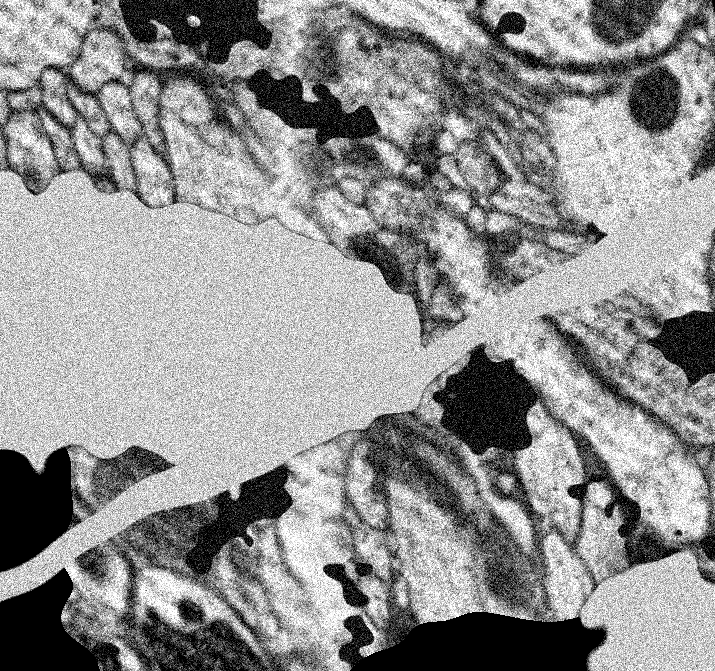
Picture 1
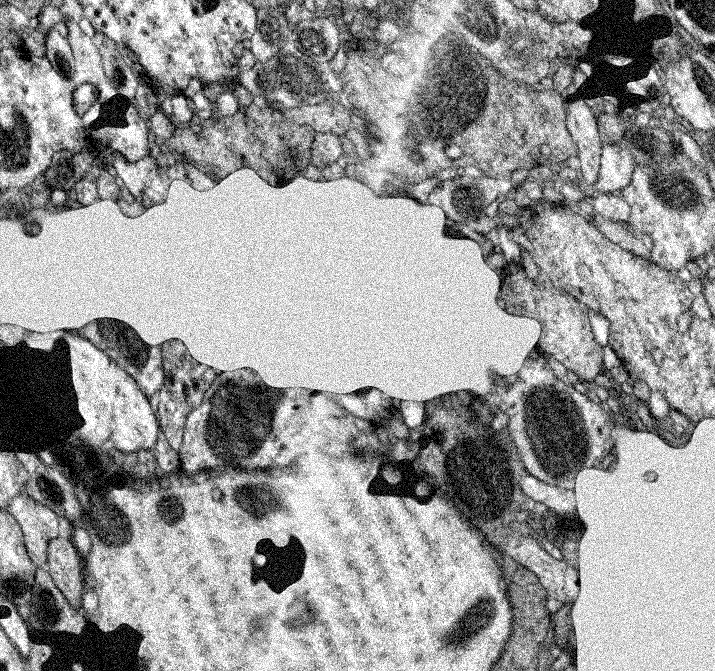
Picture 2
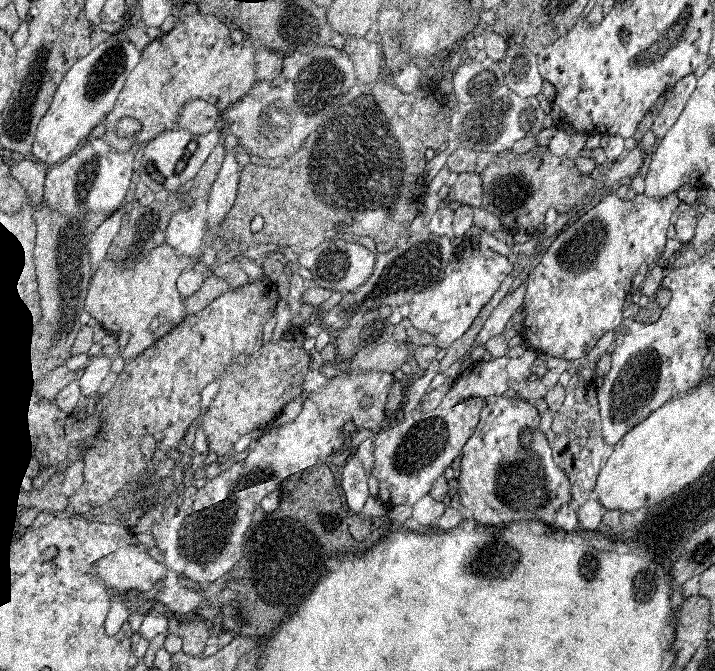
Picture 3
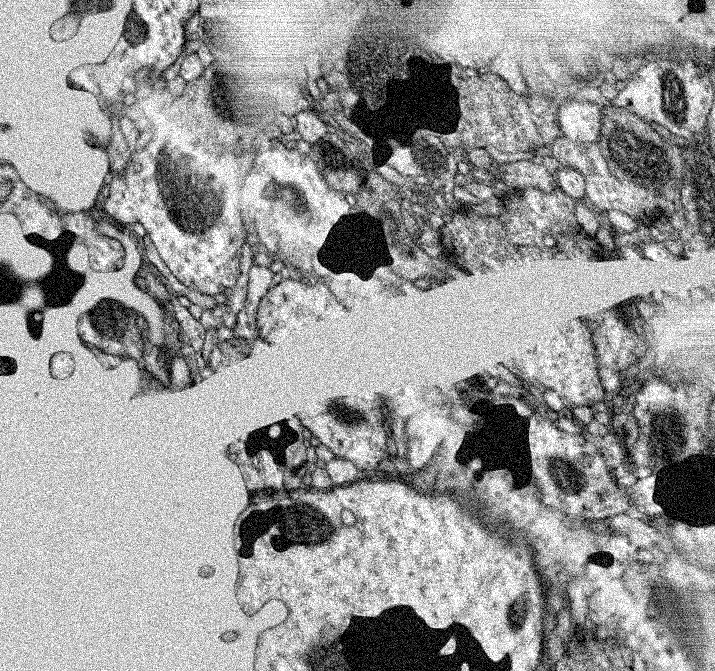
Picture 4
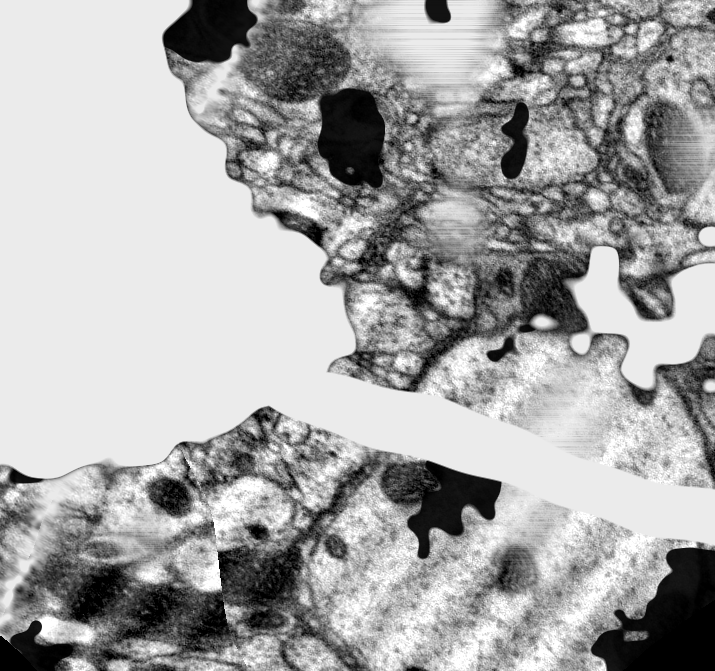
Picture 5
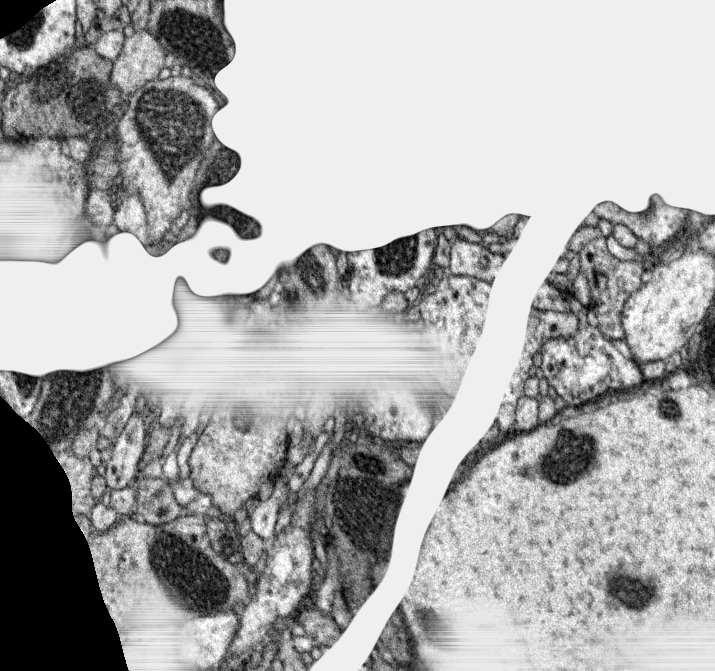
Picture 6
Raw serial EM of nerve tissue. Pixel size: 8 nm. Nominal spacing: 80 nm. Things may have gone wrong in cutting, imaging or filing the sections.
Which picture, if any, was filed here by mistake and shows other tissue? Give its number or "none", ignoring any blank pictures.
1

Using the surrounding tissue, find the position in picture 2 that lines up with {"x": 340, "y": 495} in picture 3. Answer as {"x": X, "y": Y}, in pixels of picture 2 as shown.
{"x": 430, "y": 408}

